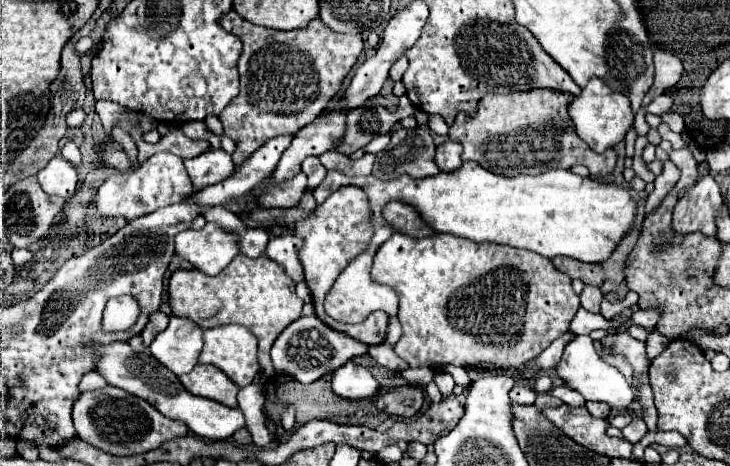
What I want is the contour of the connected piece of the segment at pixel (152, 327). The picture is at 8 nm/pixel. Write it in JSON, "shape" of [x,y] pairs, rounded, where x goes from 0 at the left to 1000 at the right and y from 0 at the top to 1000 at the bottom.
{"shape":[[[221,665],[207,670],[207,674],[204,674],[204,691],[201,691],[199,708],[193,712],[193,721],[196,721],[196,738],[204,742],[204,738],[207,738],[207,725],[212,725],[221,708],[226,708],[229,695],[232,695],[232,678],[229,678],[226,670],[221,670]]]}

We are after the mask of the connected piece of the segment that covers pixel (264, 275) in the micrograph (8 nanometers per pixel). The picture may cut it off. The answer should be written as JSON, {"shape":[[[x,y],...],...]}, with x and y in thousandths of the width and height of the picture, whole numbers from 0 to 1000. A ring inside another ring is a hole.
{"shape":[[[327,545],[319,562],[297,592],[284,592],[275,579],[242,579],[232,605],[232,661],[237,678],[262,682],[275,704],[295,700],[297,687],[308,682],[308,695],[330,695],[341,704],[355,730],[355,781],[360,803],[374,807],[377,790],[368,768],[368,751],[377,725],[412,678],[412,639],[404,631],[401,601],[390,588],[388,571],[368,558],[366,549],[341,554]]]}

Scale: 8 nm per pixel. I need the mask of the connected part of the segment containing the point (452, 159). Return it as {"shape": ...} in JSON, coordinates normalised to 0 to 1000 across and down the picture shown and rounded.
{"shape":[[[621,300],[604,309],[599,318],[599,335],[596,348],[601,356],[604,369],[623,369],[634,348],[632,348],[632,313]]]}

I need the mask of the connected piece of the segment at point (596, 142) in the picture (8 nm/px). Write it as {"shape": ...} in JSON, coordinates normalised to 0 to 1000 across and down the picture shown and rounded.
{"shape":[[[810,167],[807,180],[796,193],[796,206],[790,206],[779,223],[779,249],[785,258],[785,270],[788,270],[790,292],[810,322],[815,322],[821,330],[829,326],[829,322],[834,322],[834,318],[840,318],[842,309],[848,309],[856,296],[856,288],[864,279],[867,253],[870,253],[870,245],[864,240],[862,210],[856,202],[851,202],[851,197],[840,197],[821,167]]]}

